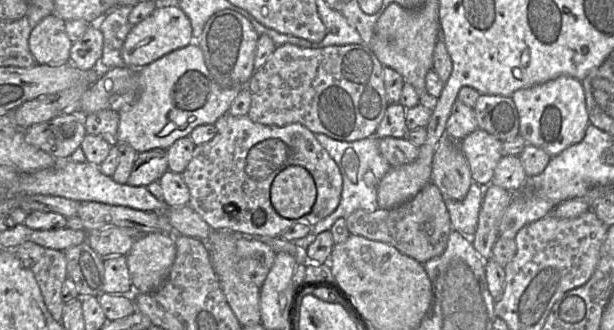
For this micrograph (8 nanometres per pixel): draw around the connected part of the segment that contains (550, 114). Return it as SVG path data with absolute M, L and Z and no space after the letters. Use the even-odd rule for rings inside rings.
M559 76L512 94L520 118L519 134L528 144L543 149L551 157L581 142L590 124L583 84L570 76Z

